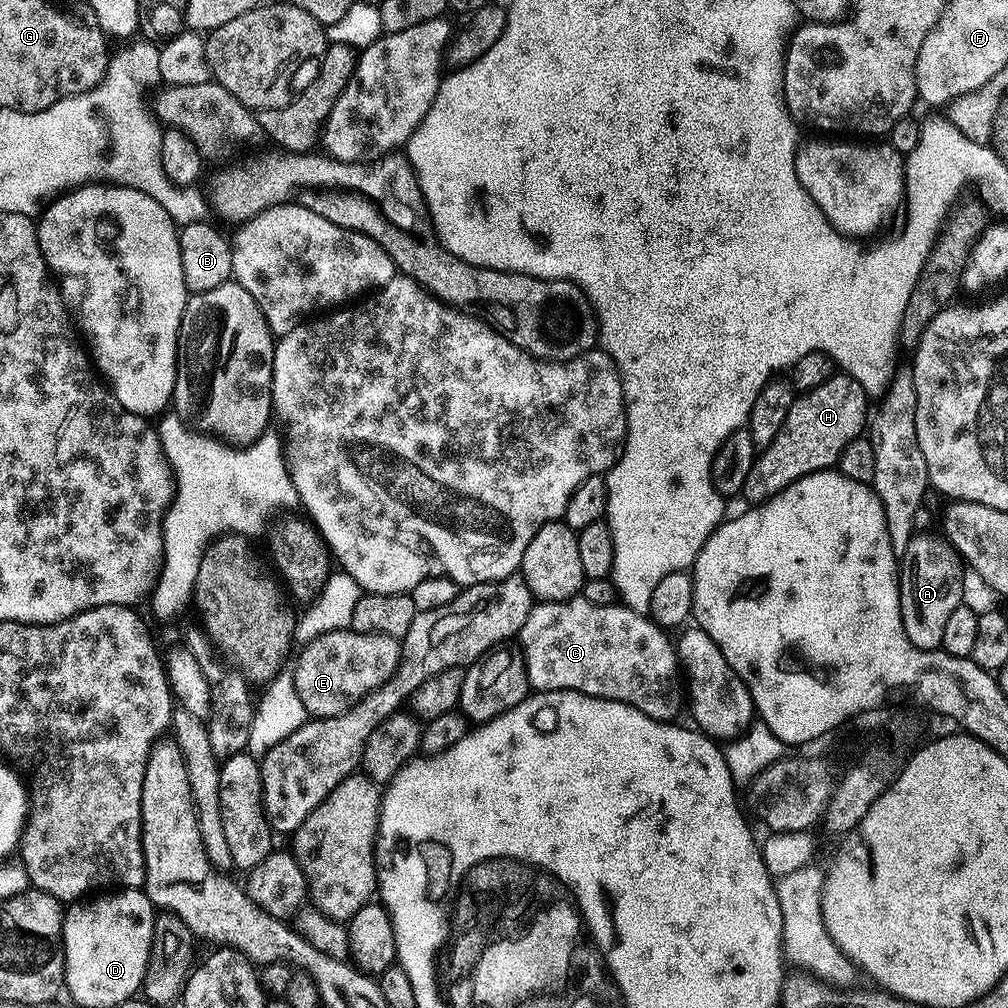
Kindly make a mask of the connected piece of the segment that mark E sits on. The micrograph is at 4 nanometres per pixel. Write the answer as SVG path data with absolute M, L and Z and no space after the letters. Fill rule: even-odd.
M351 627L332 630L322 634L300 648L300 657L296 660L296 669L291 669L297 697L302 700L307 715L312 718L337 716L347 712L378 686L382 686L394 674L400 661L400 641L382 634L362 634L353 632Z

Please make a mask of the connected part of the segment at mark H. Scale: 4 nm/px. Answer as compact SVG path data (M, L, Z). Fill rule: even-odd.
M833 374L826 382L822 382L822 386L809 392L799 393L793 399L790 414L786 414L786 422L782 422L782 430L778 430L778 434L774 434L774 442L770 442L770 446L762 449L755 462L752 463L750 474L746 474L743 499L752 500L748 502L768 500L810 472L835 469L840 463L842 450L846 450L849 441L865 431L866 421L870 416L868 400L870 400L869 393L864 391L863 386L853 376L843 374Z

